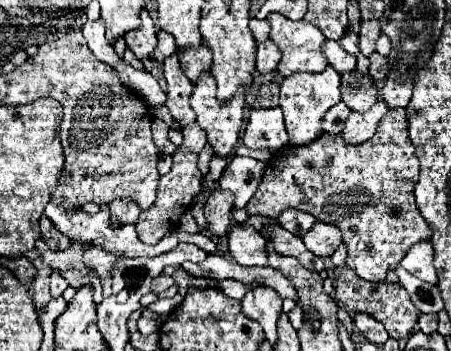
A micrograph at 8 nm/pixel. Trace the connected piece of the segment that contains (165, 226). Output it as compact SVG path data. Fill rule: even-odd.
M177 149L173 153L173 167L169 173L161 175L159 179L159 187L157 187L157 199L153 203L153 207L149 211L143 211L139 215L137 221L137 235L143 243L147 245L155 245L159 239L163 239L167 233L175 231L179 225L179 217L189 209L193 197L201 191L201 171L197 167L197 153L193 151L185 151L185 149Z

